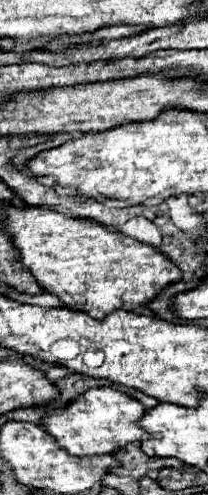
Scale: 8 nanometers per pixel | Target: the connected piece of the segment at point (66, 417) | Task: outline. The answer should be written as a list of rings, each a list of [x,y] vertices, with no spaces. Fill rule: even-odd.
[[[96,387],[86,391],[78,399],[74,399],[66,409],[46,415],[44,429],[48,429],[48,433],[68,453],[74,453],[80,457],[106,455],[126,447],[128,443],[150,439],[150,433],[146,433],[138,425],[138,421],[142,419],[142,413],[146,413],[146,407],[140,401],[132,399],[130,395],[112,387]]]

